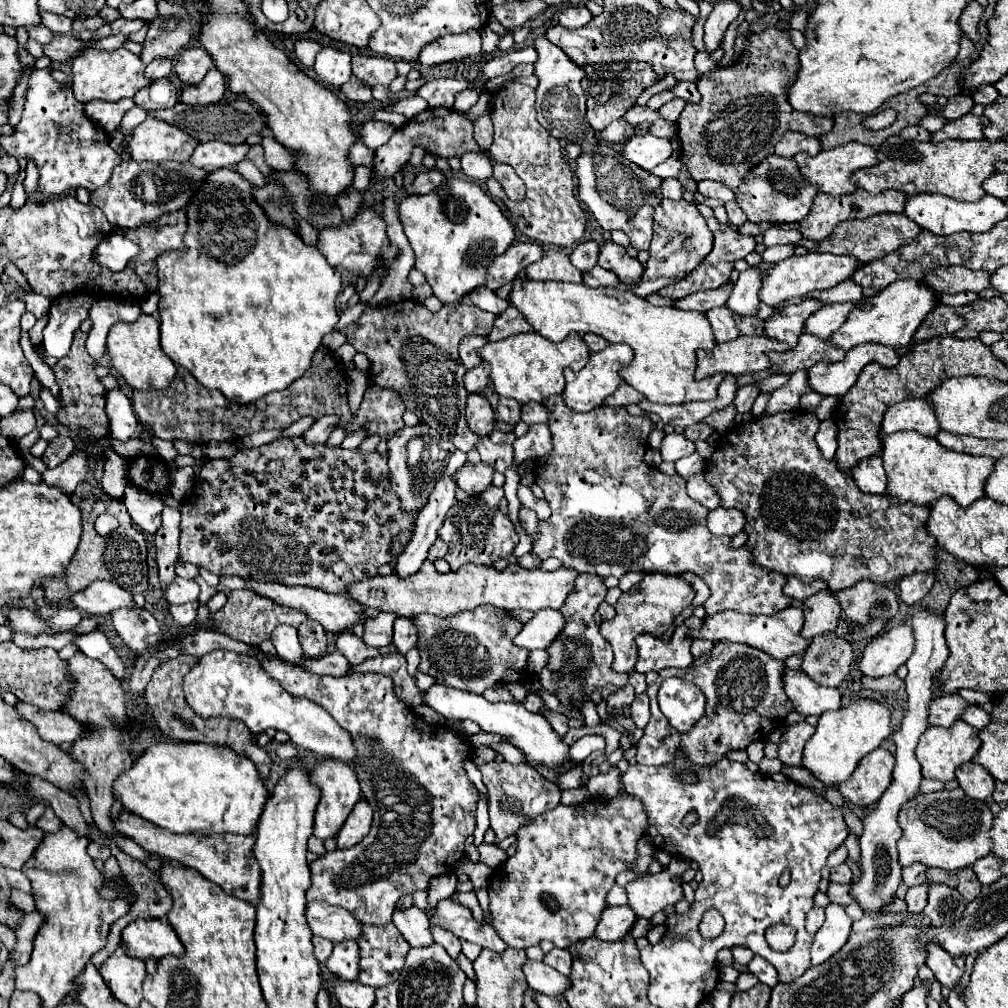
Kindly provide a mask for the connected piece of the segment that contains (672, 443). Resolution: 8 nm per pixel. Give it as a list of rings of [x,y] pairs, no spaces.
[[[679,432],[667,434],[663,438],[661,454],[663,454],[663,460],[667,460],[667,462],[677,462],[679,458],[689,456],[693,452],[695,452],[695,444],[691,440],[687,440],[687,438],[683,438]]]

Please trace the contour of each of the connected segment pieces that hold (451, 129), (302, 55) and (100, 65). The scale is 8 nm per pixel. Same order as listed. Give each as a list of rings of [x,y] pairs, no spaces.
[[[431,108],[421,112],[419,116],[411,118],[407,124],[403,124],[401,128],[395,130],[395,134],[391,136],[391,140],[383,146],[379,146],[375,150],[375,164],[373,164],[373,176],[371,180],[385,180],[391,178],[391,174],[399,172],[411,158],[413,148],[421,146],[423,150],[427,150],[433,156],[439,158],[451,158],[451,156],[463,156],[465,152],[481,152],[479,144],[473,140],[473,124],[471,120],[451,108]]]
[[[299,40],[295,44],[295,54],[297,54],[297,60],[301,66],[305,68],[313,68],[315,64],[315,56],[319,54],[321,46],[315,42],[315,40]]]
[[[87,48],[73,60],[73,94],[79,102],[91,102],[91,100],[123,100],[133,98],[141,88],[149,86],[151,80],[145,76],[145,64],[141,58],[125,48],[107,52],[99,48]]]

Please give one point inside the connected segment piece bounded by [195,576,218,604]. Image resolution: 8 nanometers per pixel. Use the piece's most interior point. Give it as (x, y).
(207, 591)

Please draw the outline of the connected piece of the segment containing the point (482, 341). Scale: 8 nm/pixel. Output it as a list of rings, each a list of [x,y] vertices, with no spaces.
[[[467,336],[461,340],[459,344],[459,356],[461,356],[461,362],[465,364],[465,368],[473,368],[481,362],[479,358],[479,348],[483,348],[487,344],[487,336]]]

